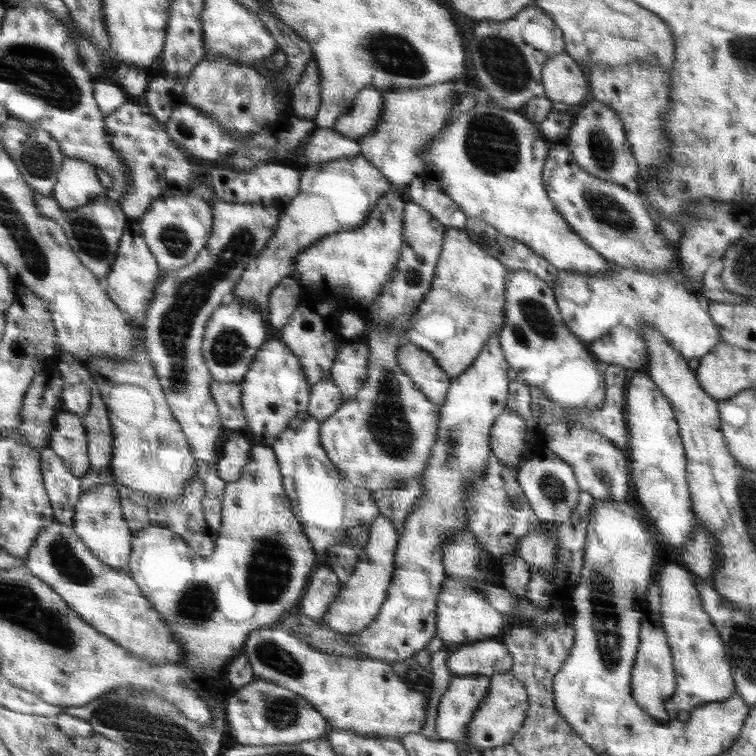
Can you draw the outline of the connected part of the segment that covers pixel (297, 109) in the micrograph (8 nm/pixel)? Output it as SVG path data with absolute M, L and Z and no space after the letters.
M311 59L306 64L300 81L291 91L290 111L300 119L314 120L320 108L320 71L316 61Z

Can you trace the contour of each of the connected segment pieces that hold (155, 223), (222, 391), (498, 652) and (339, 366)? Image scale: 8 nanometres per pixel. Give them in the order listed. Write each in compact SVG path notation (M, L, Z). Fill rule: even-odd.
M190 195L160 197L152 200L148 210L136 218L141 227L142 235L149 246L157 266L162 271L178 271L190 266L206 246L212 233L212 206L202 198Z
M243 380L237 383L212 381L210 393L217 405L220 421L234 432L246 431L248 422L242 406Z
M490 639L453 649L446 665L453 677L484 674L492 678L494 674L509 672L513 658L502 641Z
M365 339L351 341L337 353L330 376L342 390L344 402L358 394L358 389L364 385L369 360L370 348Z

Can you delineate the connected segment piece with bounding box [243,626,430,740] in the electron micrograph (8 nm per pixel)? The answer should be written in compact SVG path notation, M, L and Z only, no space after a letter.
M282 626L254 630L246 640L243 653L250 661L251 669L256 677L274 680L278 685L301 694L318 711L321 711L326 719L331 720L329 724L332 730L346 730L362 737L390 737L402 740L410 734L420 733L426 726L429 694L416 691L407 685L403 680L401 670L395 668L390 662L382 662L376 658L331 655L290 635Z

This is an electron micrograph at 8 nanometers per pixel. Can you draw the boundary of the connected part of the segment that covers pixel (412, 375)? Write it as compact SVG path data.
M404 343L397 351L398 363L405 374L430 398L430 401L443 405L451 386L451 377L442 367L438 367L436 359L422 347Z

